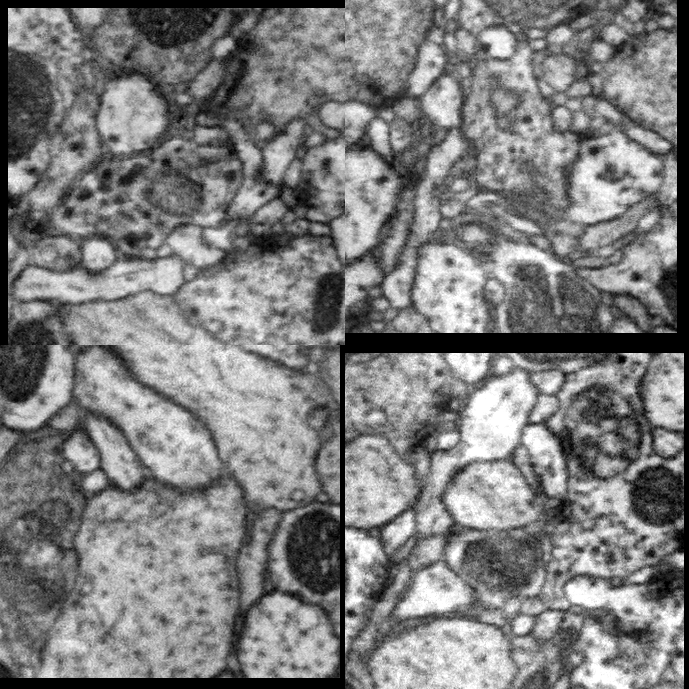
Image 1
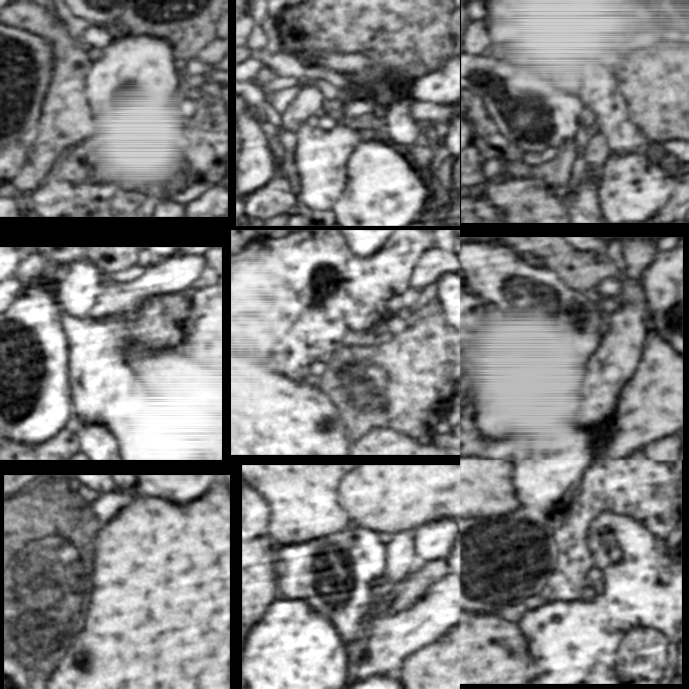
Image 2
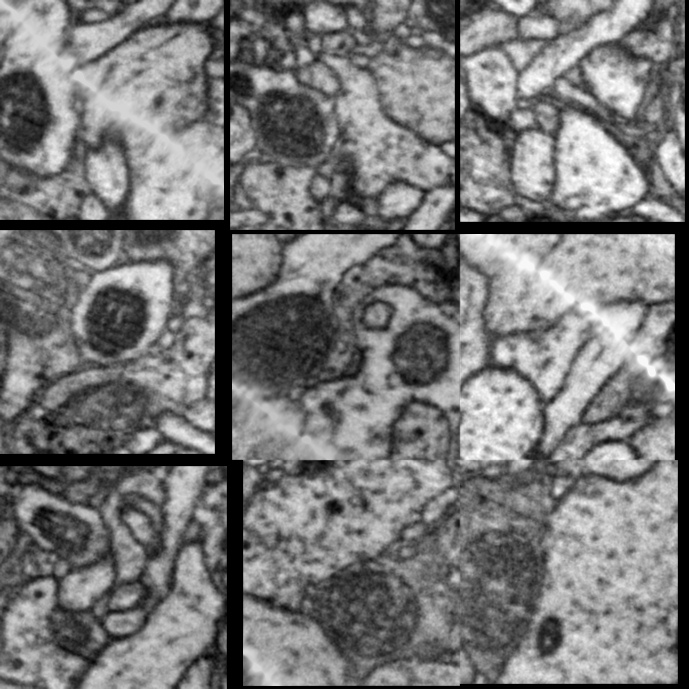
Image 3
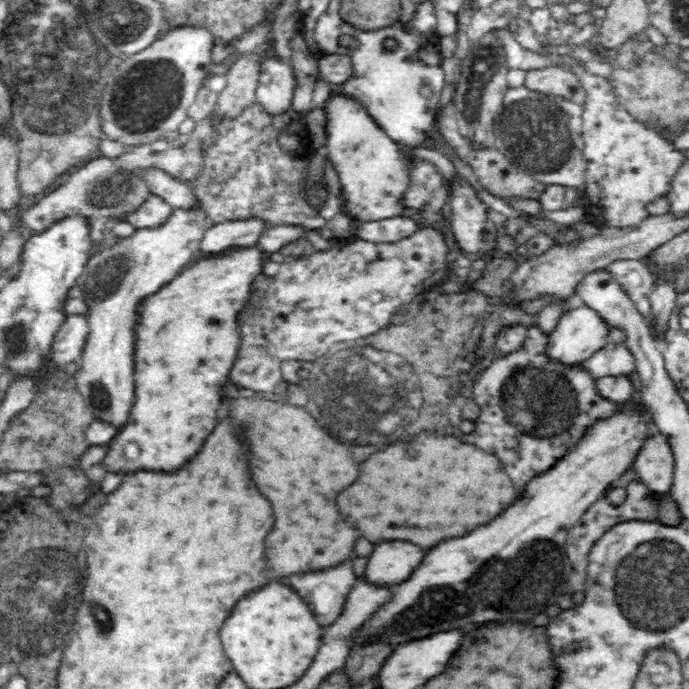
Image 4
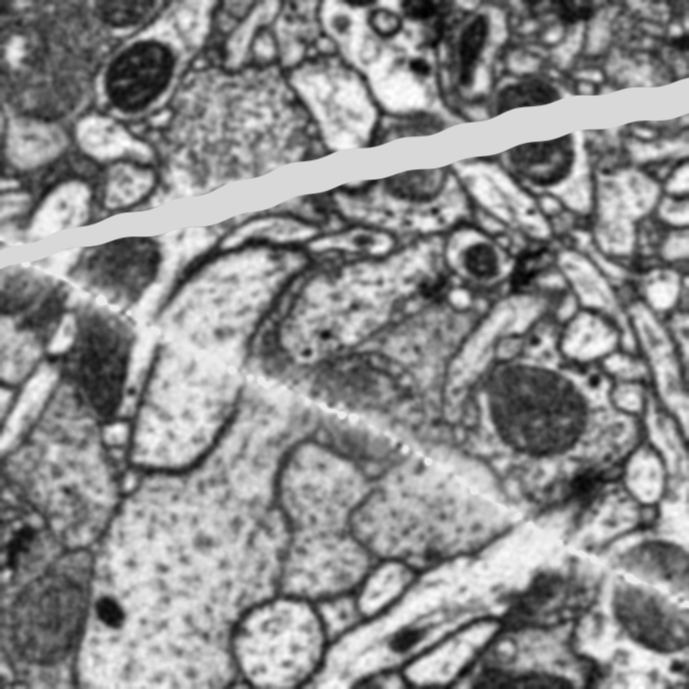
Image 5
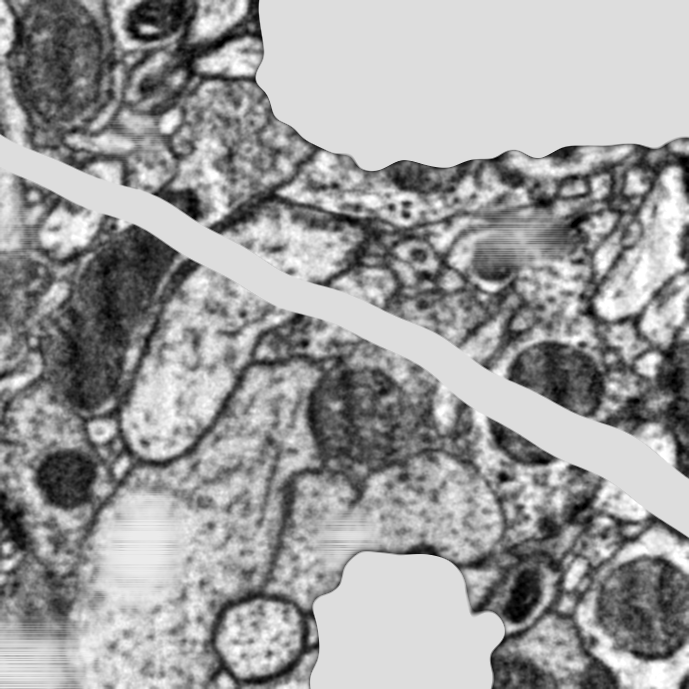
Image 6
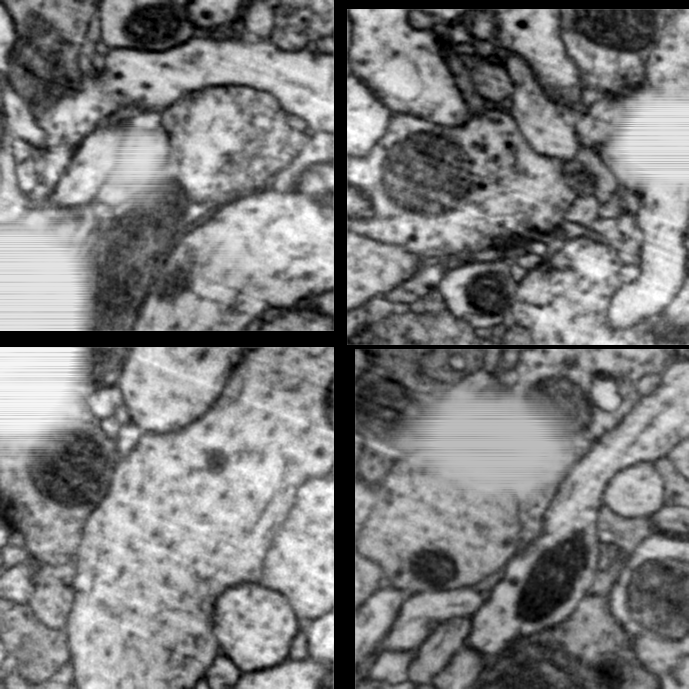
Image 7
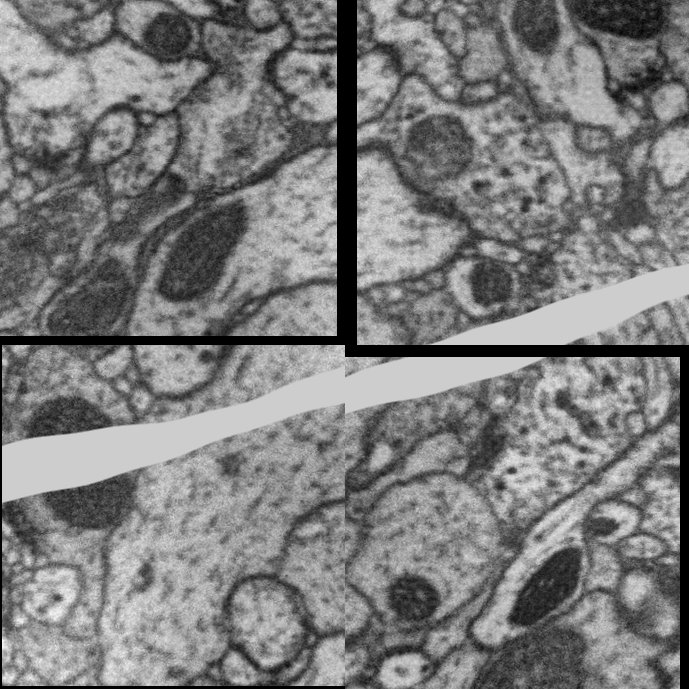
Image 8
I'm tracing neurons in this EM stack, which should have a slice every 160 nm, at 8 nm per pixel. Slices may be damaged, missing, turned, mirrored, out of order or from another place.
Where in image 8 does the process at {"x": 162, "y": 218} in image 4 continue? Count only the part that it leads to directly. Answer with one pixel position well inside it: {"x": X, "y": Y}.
{"x": 157, "y": 145}

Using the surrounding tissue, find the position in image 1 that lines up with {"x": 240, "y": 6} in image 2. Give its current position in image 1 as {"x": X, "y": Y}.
{"x": 241, "y": 18}

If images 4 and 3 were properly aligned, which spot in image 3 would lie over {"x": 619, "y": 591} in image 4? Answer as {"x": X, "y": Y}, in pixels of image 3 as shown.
{"x": 385, "y": 360}

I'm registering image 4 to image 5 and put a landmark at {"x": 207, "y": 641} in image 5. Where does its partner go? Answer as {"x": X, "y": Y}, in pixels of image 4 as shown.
{"x": 198, "y": 625}

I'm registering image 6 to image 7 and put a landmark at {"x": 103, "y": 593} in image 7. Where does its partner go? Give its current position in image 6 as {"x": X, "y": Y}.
{"x": 106, "y": 604}

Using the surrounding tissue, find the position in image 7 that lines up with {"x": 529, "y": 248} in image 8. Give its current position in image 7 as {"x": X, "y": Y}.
{"x": 523, "y": 269}

